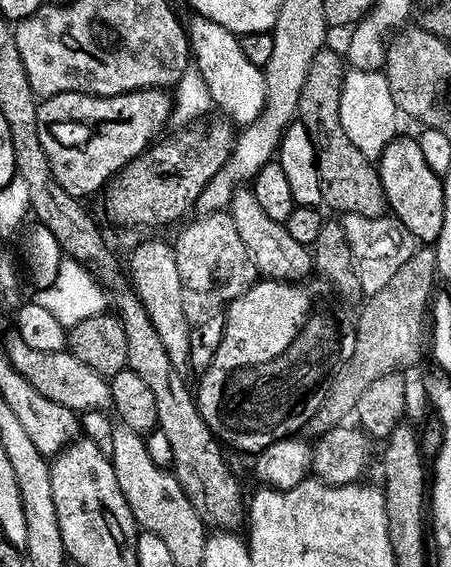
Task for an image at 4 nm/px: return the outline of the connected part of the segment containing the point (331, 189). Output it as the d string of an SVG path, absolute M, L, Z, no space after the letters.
M327 46L315 55L305 78L305 86L301 90L297 116L305 130L309 130L309 138L319 155L317 170L321 178L323 204L331 207L335 214L386 216L389 212L387 195L380 182L378 169L372 160L361 154L361 150L357 150L357 146L353 146L353 142L349 142L349 134L345 134L345 126L341 122L345 60L340 53L339 56L330 52L330 47Z

